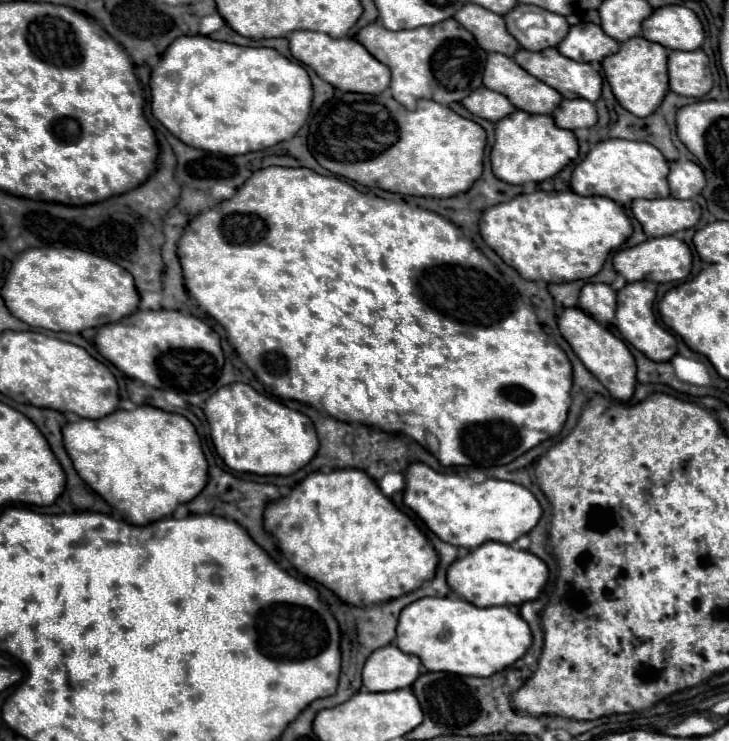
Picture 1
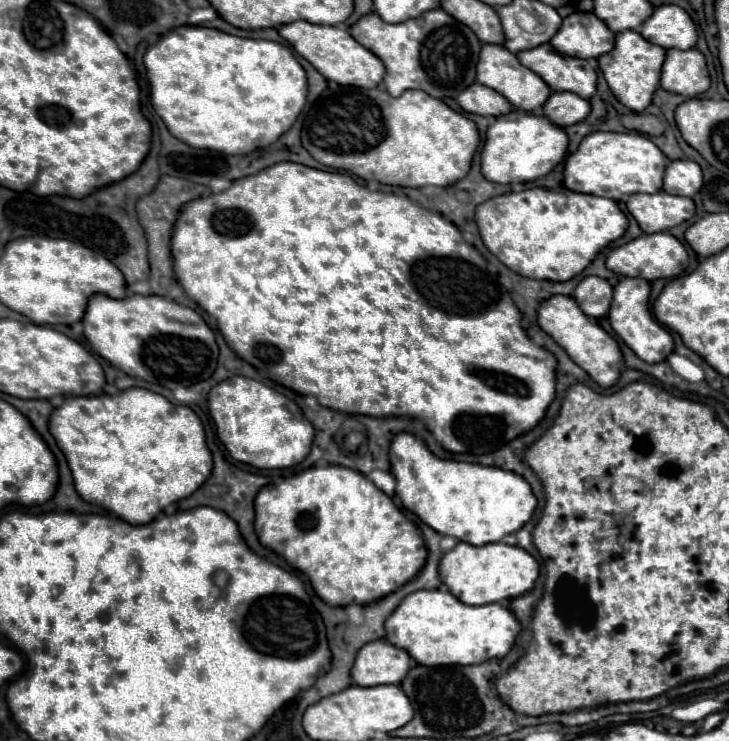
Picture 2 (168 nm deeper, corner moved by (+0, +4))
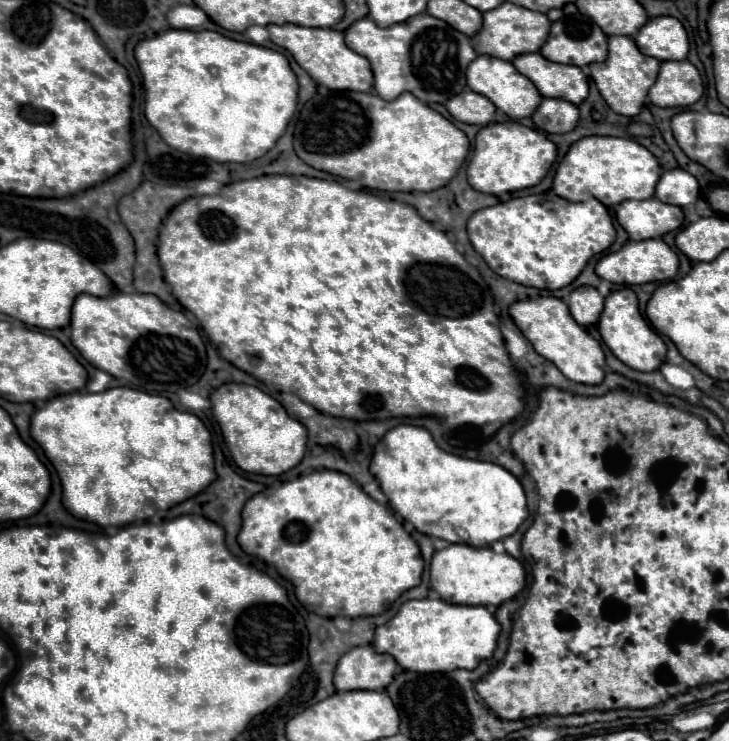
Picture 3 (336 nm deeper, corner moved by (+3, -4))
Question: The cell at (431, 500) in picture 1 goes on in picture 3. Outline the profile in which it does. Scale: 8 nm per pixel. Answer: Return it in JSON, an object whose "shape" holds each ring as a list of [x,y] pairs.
{"shape":[[[396,426],[392,428],[374,448],[374,456],[370,462],[370,472],[378,480],[382,492],[388,496],[390,506],[414,528],[426,536],[442,538],[446,542],[468,544],[474,548],[492,546],[498,540],[512,536],[518,526],[526,520],[526,494],[516,476],[512,476],[506,468],[492,462],[466,460],[454,454],[440,450],[432,438],[432,434],[418,426]]]}

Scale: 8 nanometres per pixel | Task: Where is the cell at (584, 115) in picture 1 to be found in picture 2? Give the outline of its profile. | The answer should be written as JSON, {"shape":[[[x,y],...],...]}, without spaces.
{"shape":[[[553,92],[549,100],[543,104],[543,114],[561,128],[585,120],[589,112],[589,102],[573,92]]]}

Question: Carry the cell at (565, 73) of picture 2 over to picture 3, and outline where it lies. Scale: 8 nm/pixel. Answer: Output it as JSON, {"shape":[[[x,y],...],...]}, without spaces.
{"shape":[[[540,52],[516,56],[512,64],[530,78],[546,98],[562,98],[580,106],[588,96],[588,78],[578,66],[550,62]]]}

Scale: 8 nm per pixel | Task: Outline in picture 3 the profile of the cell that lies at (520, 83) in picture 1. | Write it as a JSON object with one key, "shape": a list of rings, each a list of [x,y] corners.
{"shape":[[[478,56],[476,60],[472,60],[468,70],[466,70],[466,80],[468,80],[470,90],[484,94],[498,110],[502,110],[504,114],[508,114],[514,120],[532,116],[534,108],[538,108],[538,104],[542,102],[540,92],[534,88],[534,84],[526,76],[522,76],[512,66],[512,62],[498,60],[494,56]]]}

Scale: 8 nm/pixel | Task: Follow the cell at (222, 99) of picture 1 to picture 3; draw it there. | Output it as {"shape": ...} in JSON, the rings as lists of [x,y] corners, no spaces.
{"shape":[[[168,30],[164,34],[150,38],[150,40],[142,40],[136,46],[136,62],[138,62],[138,68],[140,68],[142,78],[144,78],[144,88],[146,88],[144,114],[146,114],[148,122],[158,130],[158,134],[162,136],[162,140],[168,146],[172,146],[172,148],[176,148],[184,154],[196,156],[196,158],[210,158],[214,162],[252,162],[260,156],[264,156],[268,150],[274,148],[278,138],[284,134],[284,130],[286,130],[288,122],[292,120],[296,106],[298,106],[298,78],[292,72],[290,62],[282,52],[276,52],[276,50],[270,50],[270,48],[264,48],[264,46],[256,46],[256,44],[248,44],[248,42],[236,42],[236,40],[230,40],[230,38],[226,38],[218,32],[210,32],[210,30],[202,30],[202,32]]]}

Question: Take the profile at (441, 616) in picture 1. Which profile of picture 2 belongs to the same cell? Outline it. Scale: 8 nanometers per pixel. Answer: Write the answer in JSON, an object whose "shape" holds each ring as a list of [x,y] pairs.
{"shape":[[[417,590],[403,598],[385,622],[385,640],[397,648],[405,648],[417,664],[449,666],[449,664],[481,664],[489,658],[503,658],[519,634],[521,626],[513,612],[497,602],[469,606],[457,600],[449,590]]]}

